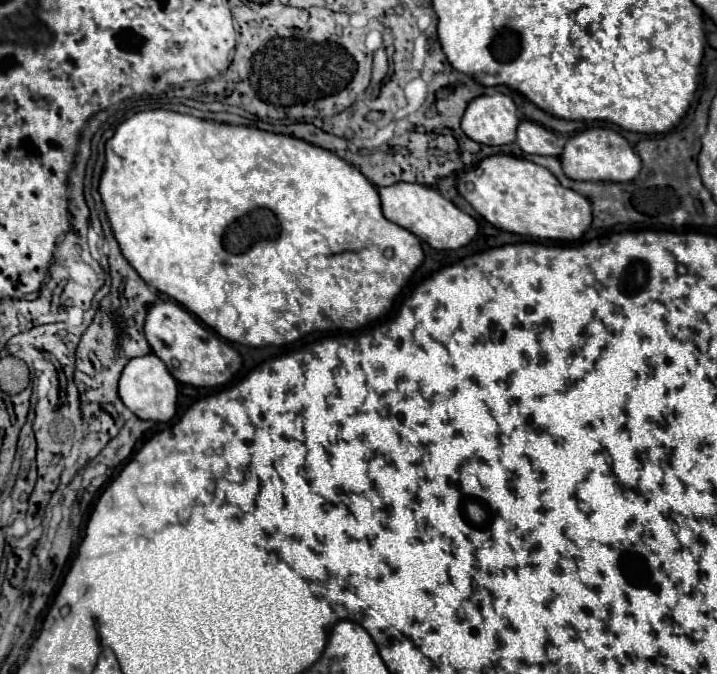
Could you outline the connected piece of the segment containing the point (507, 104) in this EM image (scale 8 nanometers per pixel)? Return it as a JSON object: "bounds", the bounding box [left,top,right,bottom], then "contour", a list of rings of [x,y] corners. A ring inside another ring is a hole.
{"bounds":[462,94,518,146],"contour":[[[492,94],[478,96],[468,104],[462,116],[462,130],[480,144],[500,146],[516,138],[518,122],[518,108],[512,98],[506,94]]]}

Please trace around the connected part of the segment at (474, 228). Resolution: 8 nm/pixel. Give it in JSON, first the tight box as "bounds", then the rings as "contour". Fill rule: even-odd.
{"bounds":[378,182,478,250],"contour":[[[396,182],[392,186],[378,188],[382,212],[384,216],[402,226],[408,228],[412,234],[416,234],[420,240],[428,242],[436,250],[456,250],[466,246],[478,232],[478,224],[472,216],[456,208],[450,200],[446,200],[436,188],[424,186],[424,184],[408,184],[408,182]]]}

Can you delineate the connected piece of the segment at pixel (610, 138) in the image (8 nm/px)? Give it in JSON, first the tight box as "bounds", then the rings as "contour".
{"bounds":[560,128,640,182],"contour":[[[590,128],[568,138],[560,156],[564,174],[572,180],[592,182],[630,182],[640,172],[640,158],[628,144],[628,140],[612,128]]]}

